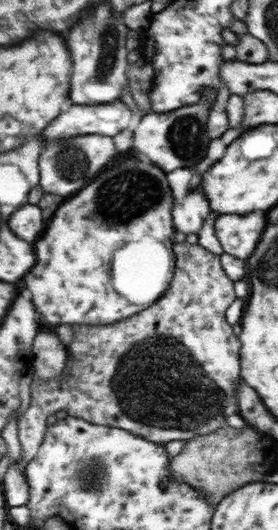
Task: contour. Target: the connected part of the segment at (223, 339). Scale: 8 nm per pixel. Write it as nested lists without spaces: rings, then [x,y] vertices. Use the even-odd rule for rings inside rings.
[[[173,241],[171,248],[174,254],[174,271],[169,283],[169,290],[156,303],[138,312],[136,315],[121,319],[115,324],[73,326],[75,340],[67,347],[68,353],[65,370],[59,376],[45,381],[45,384],[41,384],[41,381],[35,381],[35,386],[32,386],[31,389],[31,406],[27,408],[27,412],[19,418],[18,422],[18,436],[23,450],[23,457],[19,462],[19,466],[24,470],[24,473],[26,467],[29,466],[29,462],[37,457],[46,439],[46,432],[48,431],[47,418],[57,414],[61,410],[66,411],[71,417],[79,417],[85,421],[92,422],[92,424],[127,429],[131,433],[145,436],[149,440],[162,445],[169,442],[169,440],[187,441],[194,436],[213,433],[226,425],[225,417],[234,413],[237,414],[238,405],[235,404],[235,388],[239,384],[239,340],[233,336],[231,326],[223,318],[225,308],[235,298],[233,296],[233,288],[231,288],[231,280],[221,270],[220,255],[211,254],[208,250],[199,246],[199,243],[190,244],[186,241],[181,243]]]

